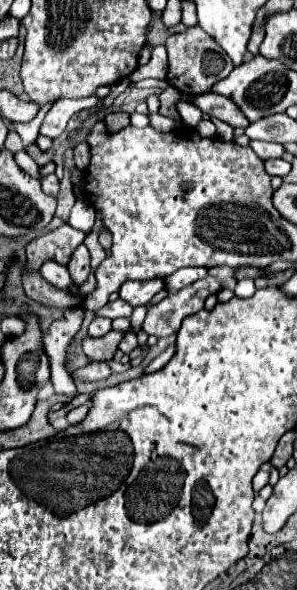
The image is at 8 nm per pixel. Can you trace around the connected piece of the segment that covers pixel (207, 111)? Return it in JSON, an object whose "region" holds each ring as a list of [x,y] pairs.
{"region":[[[203,93],[203,95],[193,97],[191,103],[195,103],[203,111],[203,115],[217,117],[217,119],[229,123],[231,127],[247,129],[247,125],[249,125],[247,117],[239,111],[239,107],[235,103],[231,103],[229,97],[223,97],[217,93]]]}

